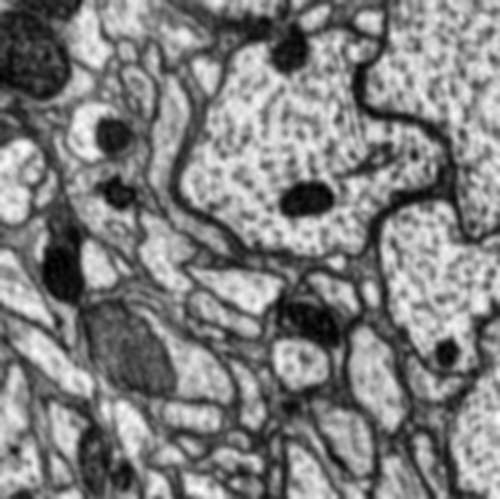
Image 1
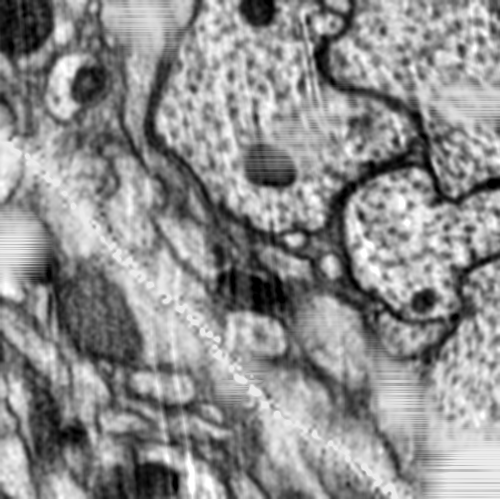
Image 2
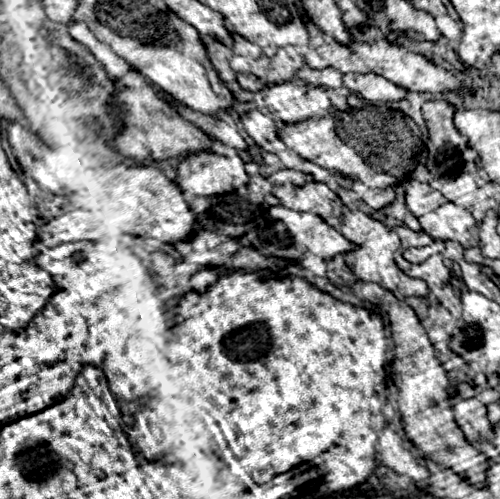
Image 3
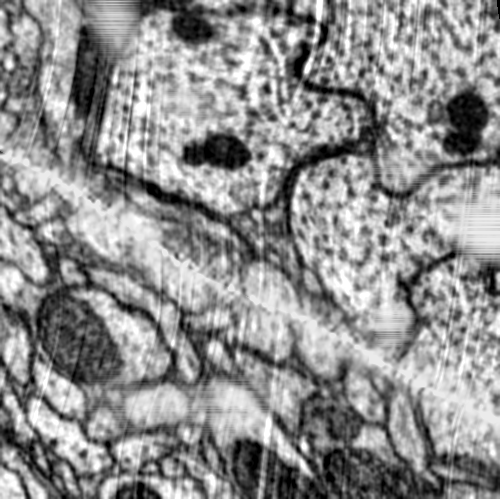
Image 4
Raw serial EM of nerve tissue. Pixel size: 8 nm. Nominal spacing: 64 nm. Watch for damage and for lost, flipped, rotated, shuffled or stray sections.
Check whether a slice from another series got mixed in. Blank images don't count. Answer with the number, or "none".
none

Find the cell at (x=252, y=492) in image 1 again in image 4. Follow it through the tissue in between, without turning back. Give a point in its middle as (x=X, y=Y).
(x=170, y=468)

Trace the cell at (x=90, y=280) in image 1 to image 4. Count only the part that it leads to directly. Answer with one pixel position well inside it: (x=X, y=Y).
(x=7, y=239)

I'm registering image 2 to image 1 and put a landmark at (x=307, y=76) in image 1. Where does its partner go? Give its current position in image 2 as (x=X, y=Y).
(x=272, y=35)

